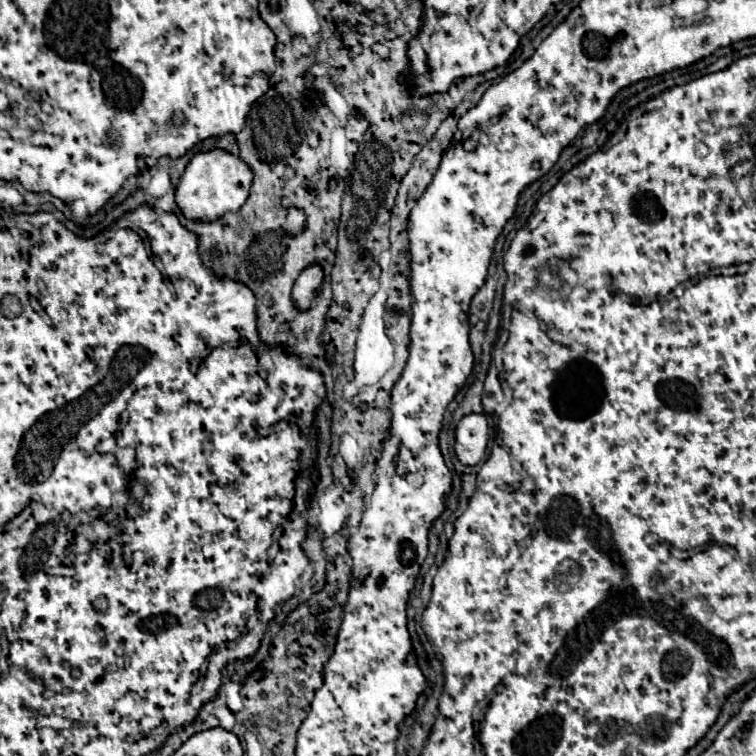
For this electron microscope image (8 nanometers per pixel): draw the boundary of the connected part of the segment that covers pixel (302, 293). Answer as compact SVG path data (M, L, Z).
M309 265L303 269L303 273L297 277L293 287L293 301L299 309L307 309L311 299L319 295L323 283L323 269L321 265Z

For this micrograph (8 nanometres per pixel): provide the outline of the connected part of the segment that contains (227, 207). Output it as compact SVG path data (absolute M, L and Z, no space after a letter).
M213 147L209 151L195 153L195 157L189 161L185 173L181 175L175 199L185 217L213 221L229 211L237 211L247 201L251 185L253 185L251 167L245 161L241 161L239 155Z

